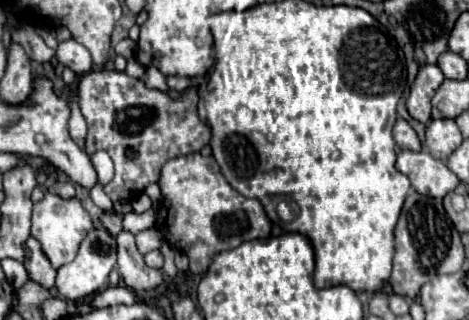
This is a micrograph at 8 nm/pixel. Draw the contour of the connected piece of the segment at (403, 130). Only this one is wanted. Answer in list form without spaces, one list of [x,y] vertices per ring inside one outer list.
[[[404,118],[396,120],[396,126],[394,126],[392,134],[394,134],[394,140],[400,146],[400,150],[414,150],[414,152],[418,152],[422,148],[416,132],[412,130],[412,126]]]

